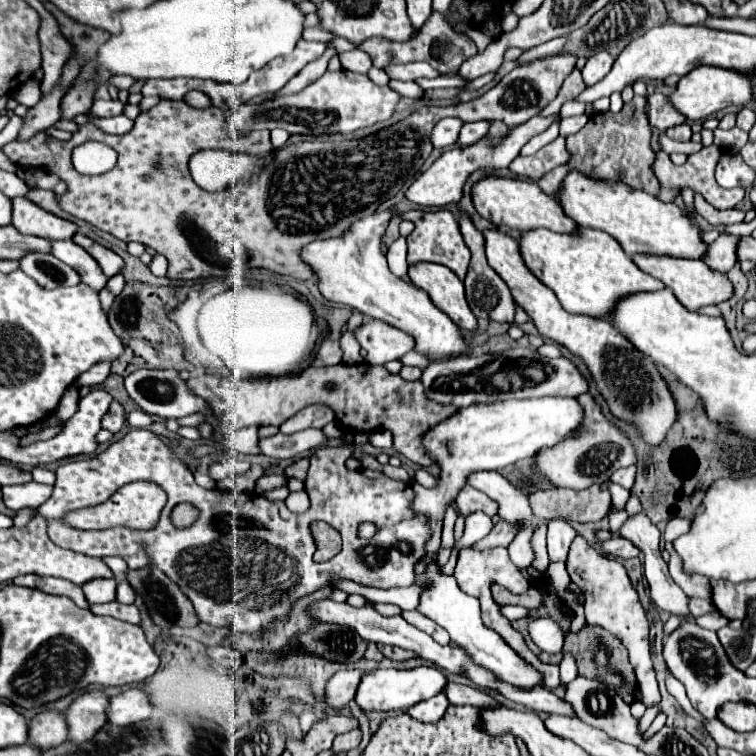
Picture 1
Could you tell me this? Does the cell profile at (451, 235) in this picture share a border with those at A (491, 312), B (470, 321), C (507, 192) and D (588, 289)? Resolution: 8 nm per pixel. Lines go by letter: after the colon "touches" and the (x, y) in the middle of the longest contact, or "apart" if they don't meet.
A: touches (465, 244)
B: touches (439, 264)
C: apart
D: apart

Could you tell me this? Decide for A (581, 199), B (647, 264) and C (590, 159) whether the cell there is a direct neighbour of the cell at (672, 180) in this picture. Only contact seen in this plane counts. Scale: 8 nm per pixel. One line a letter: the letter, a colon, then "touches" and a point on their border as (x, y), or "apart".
A: touches (663, 200)
B: apart
C: touches (655, 175)

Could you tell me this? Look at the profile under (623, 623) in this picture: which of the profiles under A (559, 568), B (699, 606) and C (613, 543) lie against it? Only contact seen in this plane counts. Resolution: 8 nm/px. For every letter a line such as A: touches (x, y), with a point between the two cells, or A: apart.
A: touches (568, 572)
B: apart
C: touches (609, 555)

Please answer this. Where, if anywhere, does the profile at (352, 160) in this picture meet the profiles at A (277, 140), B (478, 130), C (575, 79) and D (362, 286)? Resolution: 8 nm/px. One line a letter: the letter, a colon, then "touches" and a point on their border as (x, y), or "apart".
A: touches (272, 144)
B: touches (477, 120)
C: touches (559, 90)
D: touches (328, 238)

